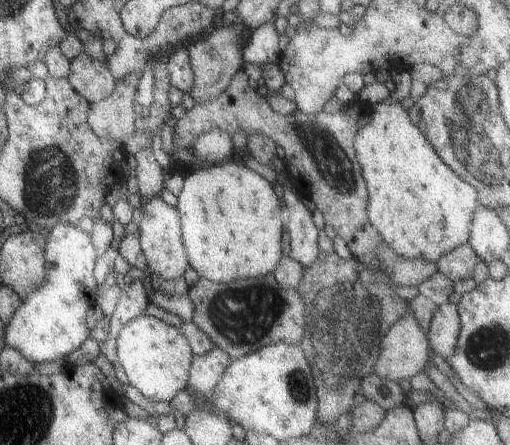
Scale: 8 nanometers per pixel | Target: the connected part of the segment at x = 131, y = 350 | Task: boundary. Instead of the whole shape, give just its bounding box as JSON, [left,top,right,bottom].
[116,313,193,402]

